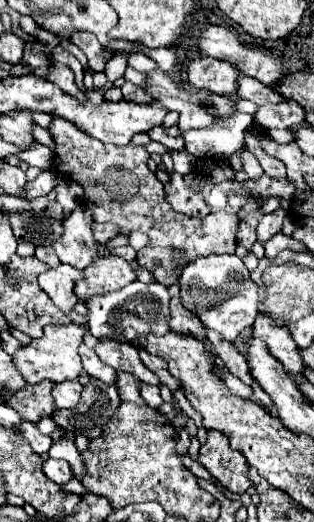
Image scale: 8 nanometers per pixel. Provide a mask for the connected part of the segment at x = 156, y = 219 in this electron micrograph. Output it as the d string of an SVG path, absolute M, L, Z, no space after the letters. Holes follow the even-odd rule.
M56 118L52 120L50 134L52 134L52 138L56 140L56 158L54 158L54 168L56 168L60 174L64 174L66 178L70 178L70 180L74 180L74 182L78 182L78 184L82 184L82 186L84 186L84 204L86 204L86 208L92 212L94 222L112 222L112 224L116 224L120 230L128 230L128 232L132 232L132 230L140 230L140 232L148 234L148 238L150 238L150 232L152 232L152 240L148 240L148 244L138 252L138 262L140 262L140 266L148 268L160 284L164 284L164 286L172 286L172 284L178 280L176 270L178 270L180 266L174 266L174 260L184 260L184 262L188 264L188 262L192 262L192 260L196 260L196 258L200 258L200 256L208 256L208 254L234 254L234 252L236 252L236 232L238 232L240 218L238 218L236 214L224 211L212 212L208 214L206 218L188 218L188 216L184 216L184 214L176 212L176 210L166 202L164 184L162 184L162 182L160 182L160 180L158 180L150 170L148 170L148 158L150 158L150 154L146 152L146 148L144 148L144 146L140 146L140 144L132 144L132 142L130 142L130 144L126 144L126 146L102 144L100 140L96 140L96 138L88 136L86 132L82 132L80 128L76 128L72 122L68 122L68 120L56 120ZM176 250L182 250L182 256L178 256L178 254L176 254Z

